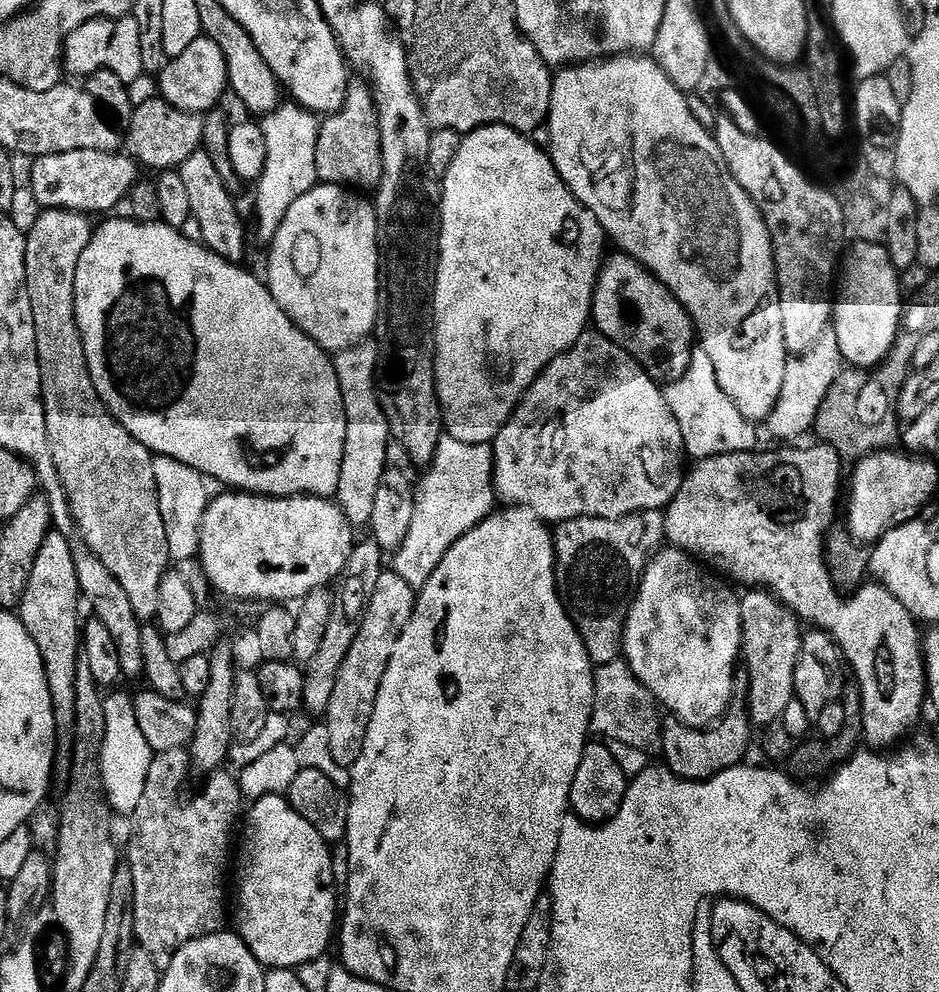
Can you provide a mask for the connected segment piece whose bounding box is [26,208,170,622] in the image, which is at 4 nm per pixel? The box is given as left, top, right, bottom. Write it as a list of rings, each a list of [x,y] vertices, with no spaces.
[[[50,208],[41,211],[39,214],[41,216],[33,222],[32,229],[27,229],[26,232],[26,282],[28,283],[28,293],[30,294],[30,306],[34,310],[34,330],[36,331],[38,362],[40,363],[40,394],[44,397],[46,434],[50,442],[50,450],[54,454],[54,466],[58,466],[58,474],[64,483],[68,501],[72,504],[72,513],[76,519],[76,525],[86,542],[86,546],[90,546],[90,550],[94,550],[94,554],[98,554],[98,558],[104,563],[106,570],[110,570],[110,574],[114,574],[114,578],[118,578],[118,582],[126,589],[126,594],[130,598],[130,606],[134,606],[136,617],[141,622],[152,622],[158,616],[159,587],[162,586],[164,576],[170,571],[170,561],[168,559],[170,546],[166,542],[166,522],[162,518],[160,499],[158,498],[156,483],[154,482],[154,456],[146,446],[142,446],[142,442],[135,440],[116,421],[112,416],[112,411],[102,402],[102,398],[90,378],[90,370],[86,362],[86,350],[80,337],[80,327],[76,321],[76,271],[78,270],[78,258],[82,254],[82,250],[86,250],[86,246],[90,242],[94,224],[88,221],[91,219],[85,213],[71,212],[65,208]]]

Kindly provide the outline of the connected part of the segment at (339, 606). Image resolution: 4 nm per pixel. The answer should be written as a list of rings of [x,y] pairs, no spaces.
[[[371,538],[361,539],[350,554],[350,562],[342,570],[340,579],[332,592],[332,609],[326,622],[326,635],[322,637],[314,658],[306,662],[304,673],[304,707],[305,713],[320,718],[327,713],[330,697],[334,695],[336,683],[342,670],[342,662],[346,662],[346,654],[350,654],[350,646],[354,646],[354,638],[358,638],[358,630],[362,626],[364,616],[368,612],[368,603],[372,601],[372,592],[378,586],[378,578],[386,570],[384,549],[379,548]]]

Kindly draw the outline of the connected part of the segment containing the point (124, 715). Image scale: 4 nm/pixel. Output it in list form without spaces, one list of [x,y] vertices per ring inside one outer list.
[[[124,692],[107,693],[104,696],[104,713],[106,714],[106,738],[102,742],[100,751],[100,777],[104,783],[104,794],[108,797],[108,804],[117,817],[131,817],[134,810],[138,810],[138,801],[142,798],[142,790],[146,787],[146,774],[150,774],[150,762],[154,755],[150,742],[142,735],[138,726],[138,718],[134,714],[135,699]]]

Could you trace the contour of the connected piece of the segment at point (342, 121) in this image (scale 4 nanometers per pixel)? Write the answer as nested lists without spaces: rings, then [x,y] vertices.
[[[349,83],[344,105],[321,123],[316,151],[316,178],[321,184],[339,184],[352,190],[375,190],[380,187],[380,123],[376,113],[376,101],[367,83]]]

